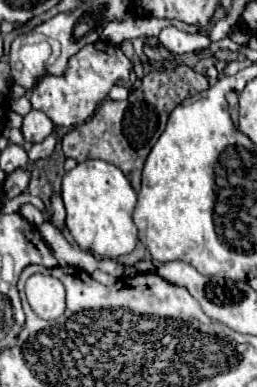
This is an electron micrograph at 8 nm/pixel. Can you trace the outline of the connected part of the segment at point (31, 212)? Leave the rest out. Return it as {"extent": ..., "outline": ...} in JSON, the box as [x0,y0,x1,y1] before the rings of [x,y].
{"extent":[20,204,44,226],"outline":[[[24,204],[24,206],[20,208],[20,214],[22,214],[28,222],[32,222],[32,224],[36,224],[36,226],[40,226],[40,224],[44,222],[44,214],[42,214],[34,204]]]}

